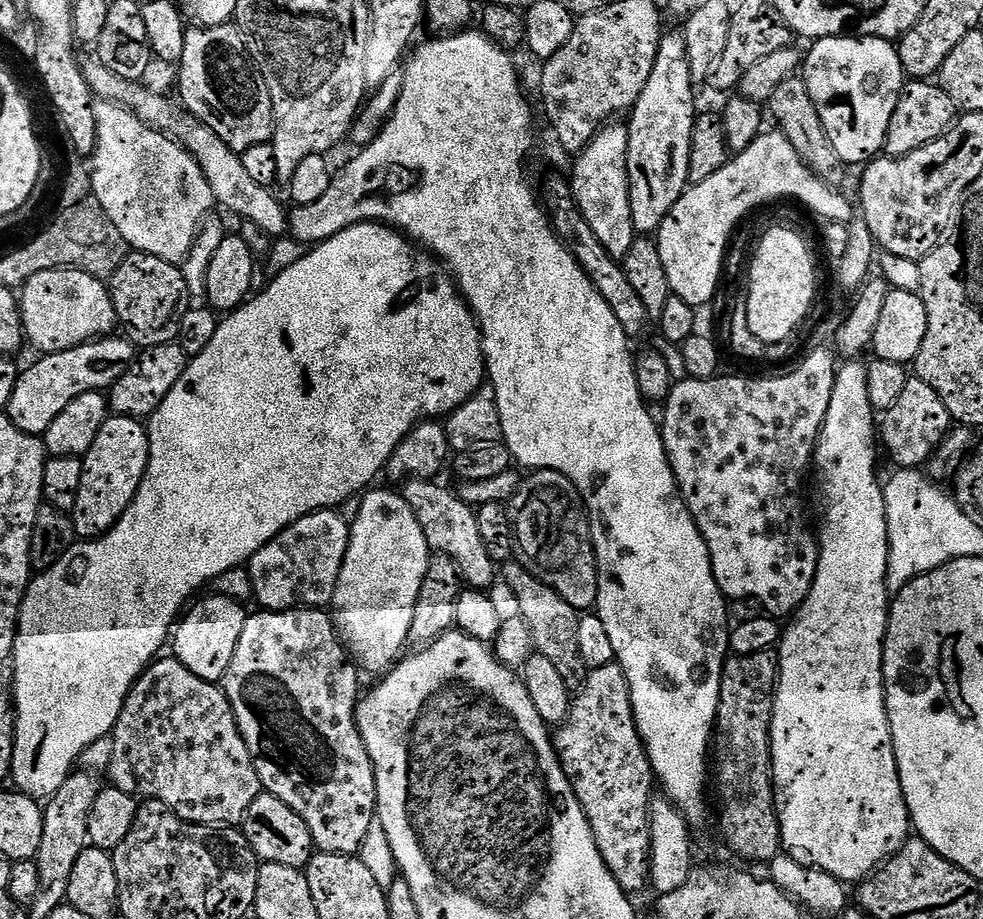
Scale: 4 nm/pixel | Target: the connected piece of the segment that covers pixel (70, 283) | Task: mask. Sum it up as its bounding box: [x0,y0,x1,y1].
[18,268,117,354]

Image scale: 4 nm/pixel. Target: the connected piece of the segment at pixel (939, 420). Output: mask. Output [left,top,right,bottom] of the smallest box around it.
[878,378,954,469]

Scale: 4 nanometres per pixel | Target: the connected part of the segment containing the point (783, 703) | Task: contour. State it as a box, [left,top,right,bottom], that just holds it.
[768,358,910,882]

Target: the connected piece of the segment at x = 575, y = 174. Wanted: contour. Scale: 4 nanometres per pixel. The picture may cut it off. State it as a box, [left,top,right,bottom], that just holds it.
[570,122,638,261]

